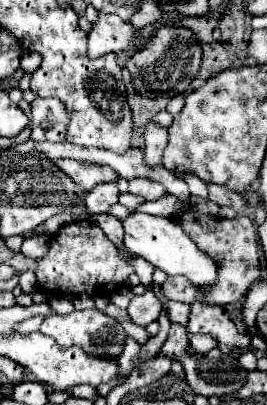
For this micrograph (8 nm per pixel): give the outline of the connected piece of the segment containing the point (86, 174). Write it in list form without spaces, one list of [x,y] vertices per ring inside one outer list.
[[[53,159],[53,165],[57,165],[61,171],[65,171],[65,175],[69,175],[77,185],[81,185],[85,193],[89,193],[99,183],[119,181],[117,171],[113,171],[107,165],[83,163],[83,161],[75,161],[75,159]]]

